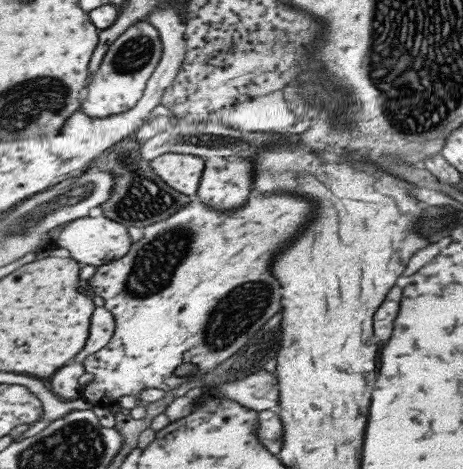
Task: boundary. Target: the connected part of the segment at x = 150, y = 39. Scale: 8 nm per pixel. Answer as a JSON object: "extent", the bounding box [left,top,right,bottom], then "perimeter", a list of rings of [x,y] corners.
{"extent":[82,19,162,118],"perimeter":[[[144,19],[127,27],[108,47],[100,67],[91,75],[82,101],[82,111],[91,118],[105,118],[134,107],[145,83],[160,59],[162,44],[159,33]]]}

